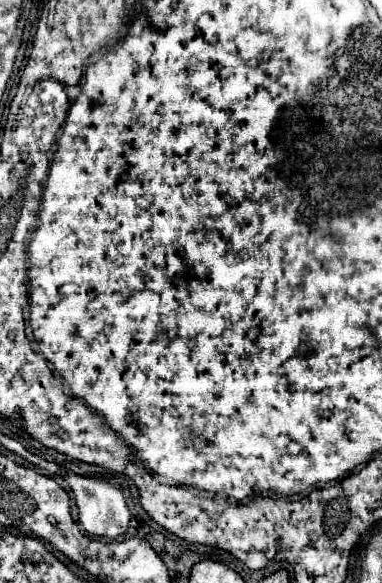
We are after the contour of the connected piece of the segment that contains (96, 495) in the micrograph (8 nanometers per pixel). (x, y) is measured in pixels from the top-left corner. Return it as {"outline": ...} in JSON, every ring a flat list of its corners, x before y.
{"outline":[[75,473,65,475,65,479,67,479,67,483,75,495,75,503,79,507,79,523,89,535,117,537,127,531,131,515,129,515,129,507,127,507,123,489,119,485,113,485,113,483,105,481,103,477,83,477,83,475,75,475]]}

